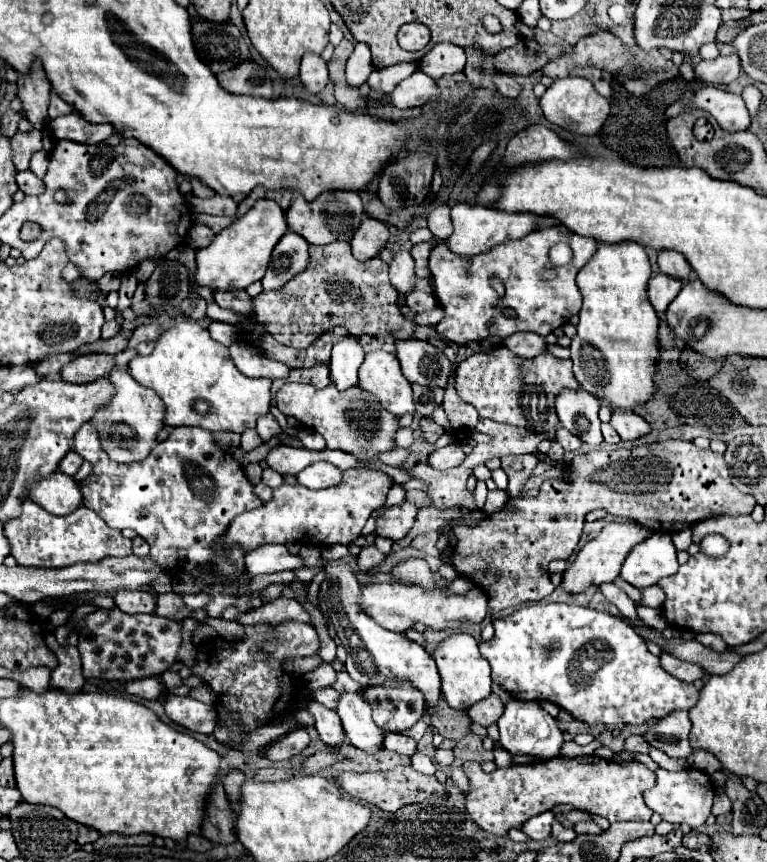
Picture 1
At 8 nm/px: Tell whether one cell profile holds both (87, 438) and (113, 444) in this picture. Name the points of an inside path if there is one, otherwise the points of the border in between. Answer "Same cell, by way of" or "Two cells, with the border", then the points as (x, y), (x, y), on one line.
Two cells, with the border (89, 422), (98, 432), (100, 444), (112, 461), (120, 463), (141, 461), (149, 456), (150, 451), (157, 442)

